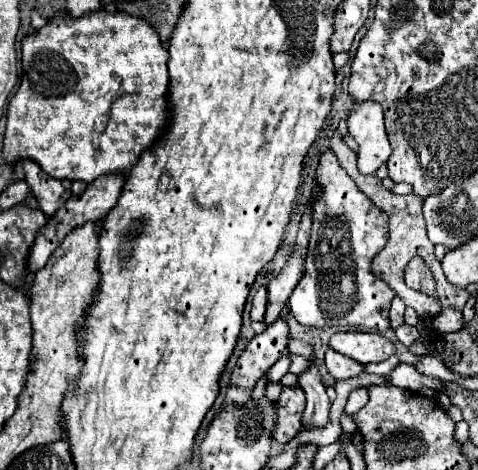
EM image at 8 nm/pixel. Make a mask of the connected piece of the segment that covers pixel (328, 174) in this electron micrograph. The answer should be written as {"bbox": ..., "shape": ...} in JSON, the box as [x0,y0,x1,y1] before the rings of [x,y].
{"bbox":[289,150,395,332],"shape":[[[331,150],[321,154],[315,182],[317,194],[311,202],[313,226],[305,270],[289,298],[291,314],[303,326],[325,328],[335,324],[337,328],[361,326],[369,332],[383,332],[389,328],[389,306],[395,292],[373,276],[371,262],[387,246],[387,216],[359,192]]]}

